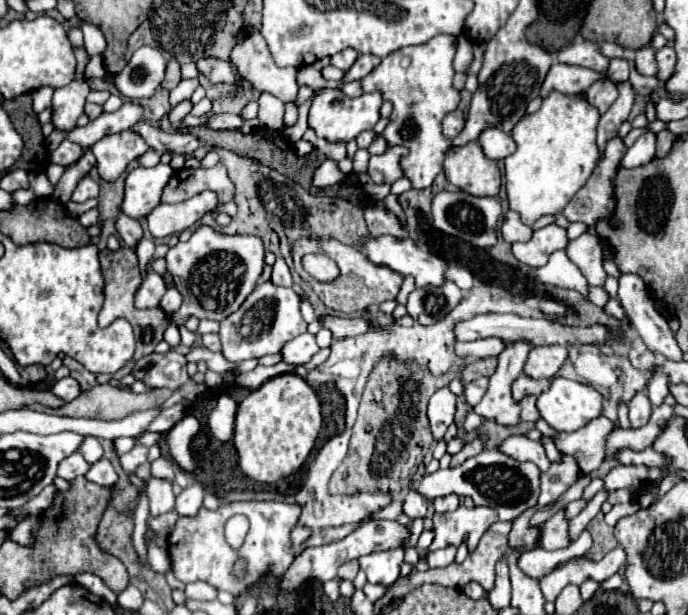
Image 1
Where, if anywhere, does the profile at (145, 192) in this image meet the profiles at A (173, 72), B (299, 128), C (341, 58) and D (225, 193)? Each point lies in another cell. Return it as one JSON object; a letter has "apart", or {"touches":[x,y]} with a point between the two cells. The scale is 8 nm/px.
{"A":"apart","B":"apart","C":"apart","D":{"touches":[165,186]}}

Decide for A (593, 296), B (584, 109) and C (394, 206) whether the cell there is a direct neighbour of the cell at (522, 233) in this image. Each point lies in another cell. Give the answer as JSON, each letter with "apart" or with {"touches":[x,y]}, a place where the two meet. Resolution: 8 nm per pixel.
{"A":"apart","B":{"touches":[520,217]},"C":"apart"}

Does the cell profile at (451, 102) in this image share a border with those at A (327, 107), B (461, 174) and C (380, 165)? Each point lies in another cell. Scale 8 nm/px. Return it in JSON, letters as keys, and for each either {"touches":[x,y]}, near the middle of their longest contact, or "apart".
{"A":{"touches":[374,91]},"B":{"touches":[443,159]},"C":{"touches":[401,157]}}

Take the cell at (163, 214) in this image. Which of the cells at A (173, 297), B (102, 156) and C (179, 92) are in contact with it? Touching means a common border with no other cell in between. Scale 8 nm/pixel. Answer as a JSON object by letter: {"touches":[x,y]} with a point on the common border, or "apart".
{"A":"apart","B":"apart","C":"apart"}

